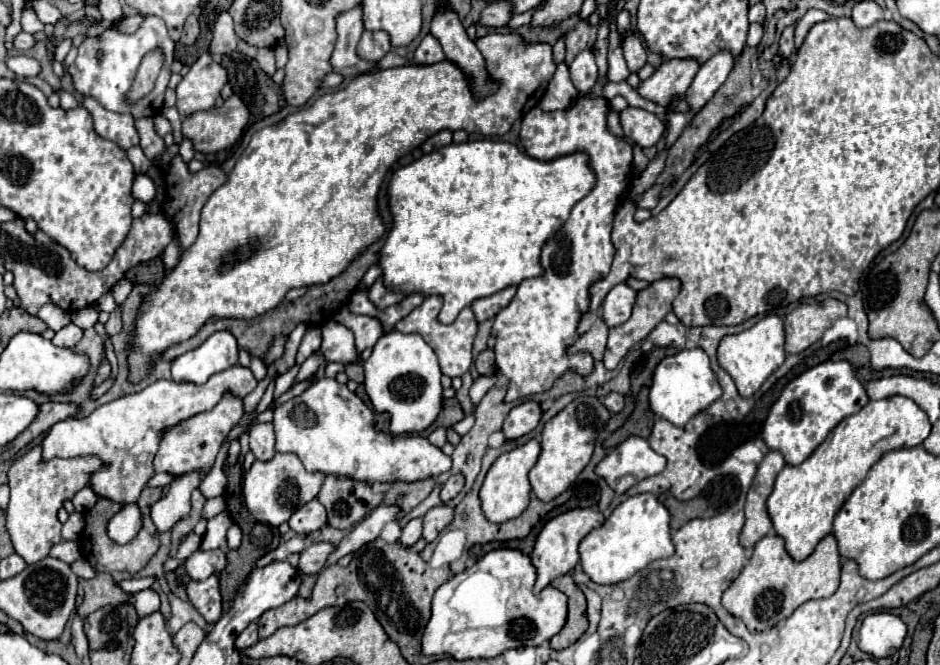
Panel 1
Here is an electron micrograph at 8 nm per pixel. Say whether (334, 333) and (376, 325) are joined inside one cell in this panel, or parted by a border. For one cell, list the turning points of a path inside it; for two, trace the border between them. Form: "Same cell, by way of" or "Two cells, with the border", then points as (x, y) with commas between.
Two cells, with the border (333, 319), (353, 331), (355, 347), (359, 354)

